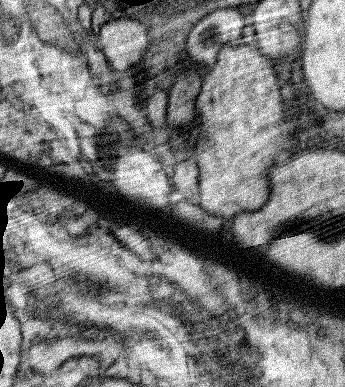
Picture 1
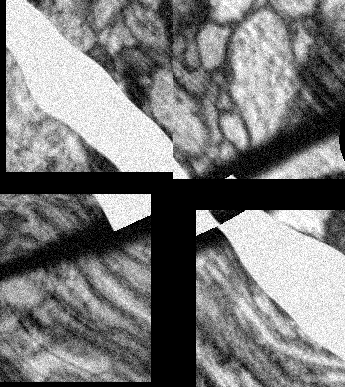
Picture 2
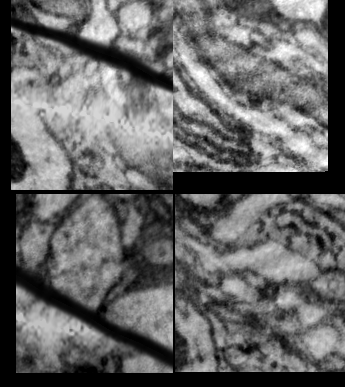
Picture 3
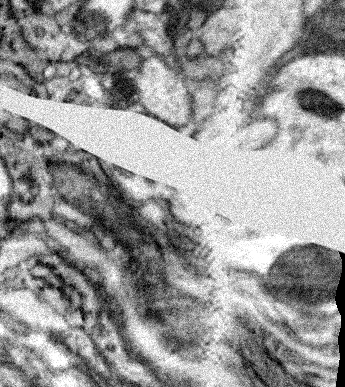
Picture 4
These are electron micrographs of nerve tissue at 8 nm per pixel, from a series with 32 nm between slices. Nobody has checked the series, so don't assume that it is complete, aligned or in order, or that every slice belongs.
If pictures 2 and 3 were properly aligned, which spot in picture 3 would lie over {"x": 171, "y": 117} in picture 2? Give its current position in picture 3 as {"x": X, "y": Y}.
{"x": 172, "y": 103}

